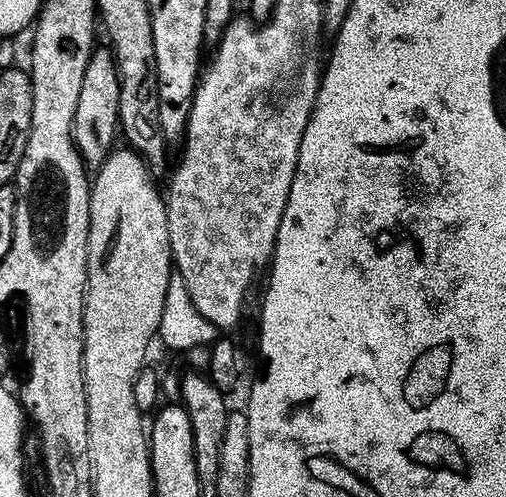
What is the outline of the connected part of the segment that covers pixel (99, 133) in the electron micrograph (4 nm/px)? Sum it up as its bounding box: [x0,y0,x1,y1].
[72,45,120,172]

